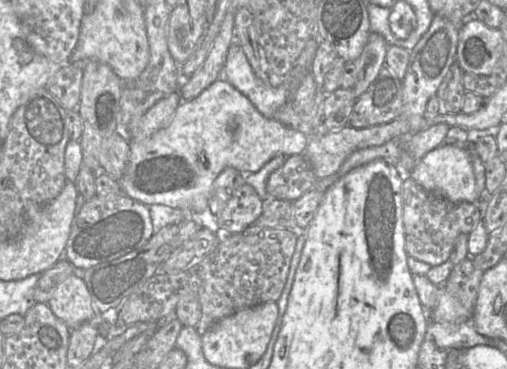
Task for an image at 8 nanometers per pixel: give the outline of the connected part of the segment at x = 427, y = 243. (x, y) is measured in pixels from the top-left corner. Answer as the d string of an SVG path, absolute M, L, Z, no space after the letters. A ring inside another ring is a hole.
M405 175L402 209L406 253L433 267L446 262L456 238L460 234L470 234L482 220L483 207L478 202L452 202L440 194L425 190L409 175Z

